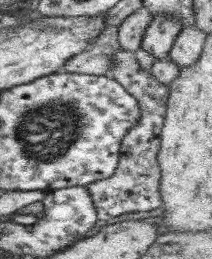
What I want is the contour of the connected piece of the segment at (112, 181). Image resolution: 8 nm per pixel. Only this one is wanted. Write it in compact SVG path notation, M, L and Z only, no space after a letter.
M121 47L115 54L115 64L106 76L121 83L122 87L132 92L136 97L141 109L141 121L132 128L125 137L123 144L123 157L120 166L112 178L103 179L88 185L92 192L93 202L96 203L98 219L115 223L115 217L123 213L135 213L135 211L153 211L163 205L161 199L162 169L159 153L162 147L162 135L164 134L165 119L168 115L168 100L170 97L170 85L158 81L152 71L145 71L139 65L135 51Z

